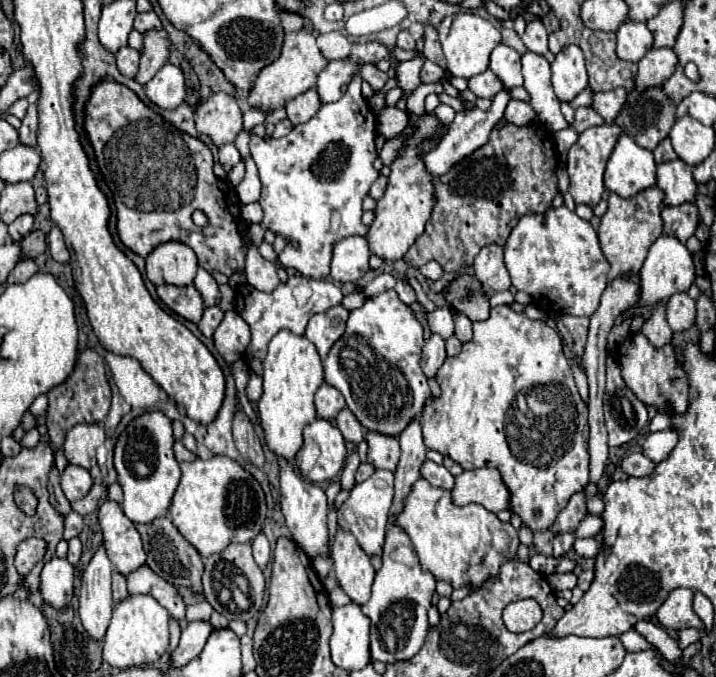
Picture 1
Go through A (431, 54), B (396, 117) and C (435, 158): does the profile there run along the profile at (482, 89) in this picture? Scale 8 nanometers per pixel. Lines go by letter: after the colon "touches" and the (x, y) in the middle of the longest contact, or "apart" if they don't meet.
A: apart
B: apart
C: touches (496, 92)

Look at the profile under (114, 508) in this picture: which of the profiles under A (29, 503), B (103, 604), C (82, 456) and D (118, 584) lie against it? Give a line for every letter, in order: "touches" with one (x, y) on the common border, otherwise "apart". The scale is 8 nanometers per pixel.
A: apart
B: touches (107, 555)
C: apart
D: touches (119, 572)

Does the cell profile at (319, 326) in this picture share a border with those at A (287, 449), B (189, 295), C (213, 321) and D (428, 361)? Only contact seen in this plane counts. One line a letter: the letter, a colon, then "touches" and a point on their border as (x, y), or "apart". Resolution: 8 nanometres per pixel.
A: touches (314, 346)
B: apart
C: apart
D: apart

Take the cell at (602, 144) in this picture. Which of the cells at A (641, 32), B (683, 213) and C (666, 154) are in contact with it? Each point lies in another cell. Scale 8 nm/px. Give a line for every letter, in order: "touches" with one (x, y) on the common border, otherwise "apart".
A: apart
B: apart
C: apart

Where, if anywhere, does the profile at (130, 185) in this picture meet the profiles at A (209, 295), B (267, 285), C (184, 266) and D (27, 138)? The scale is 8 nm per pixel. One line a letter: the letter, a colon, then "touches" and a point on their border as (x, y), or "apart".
A: touches (204, 268)
B: touches (245, 257)
C: touches (179, 242)
D: apart

